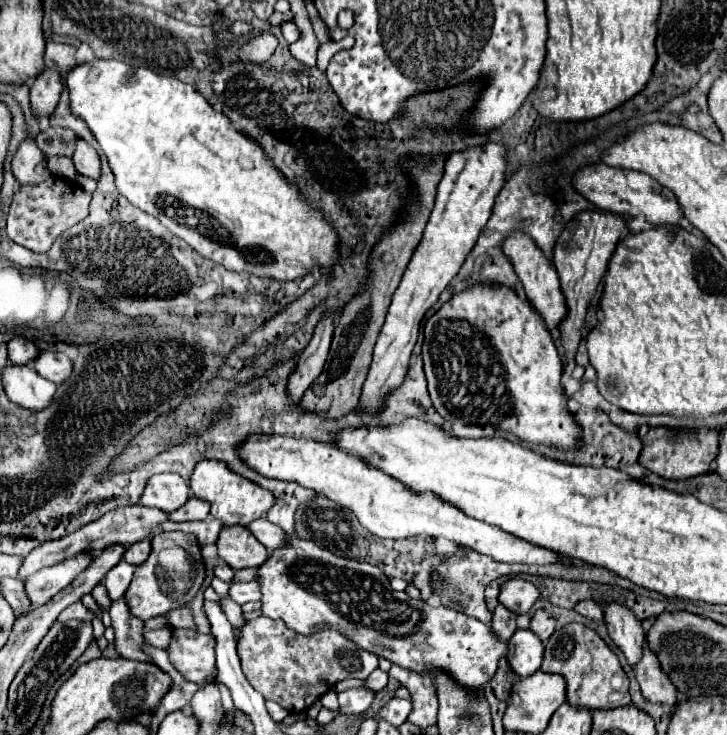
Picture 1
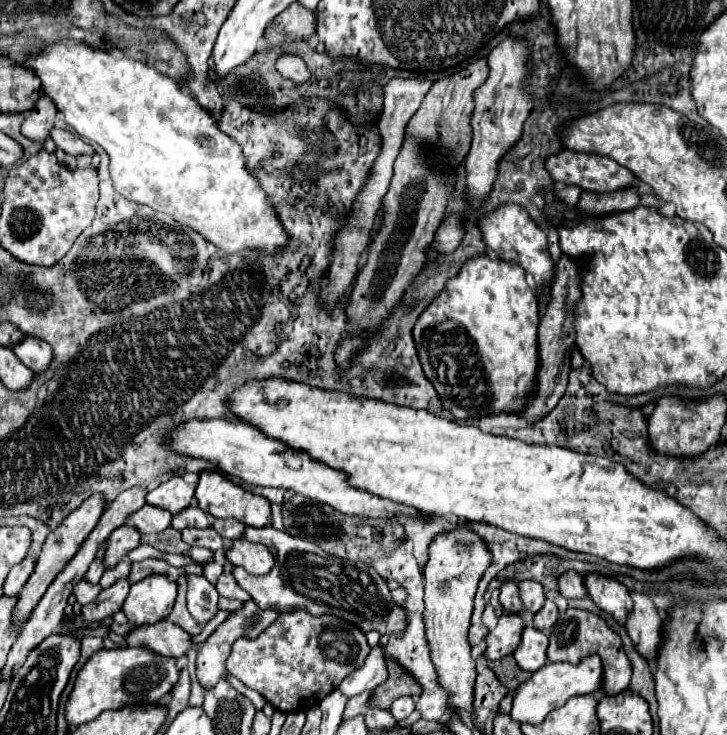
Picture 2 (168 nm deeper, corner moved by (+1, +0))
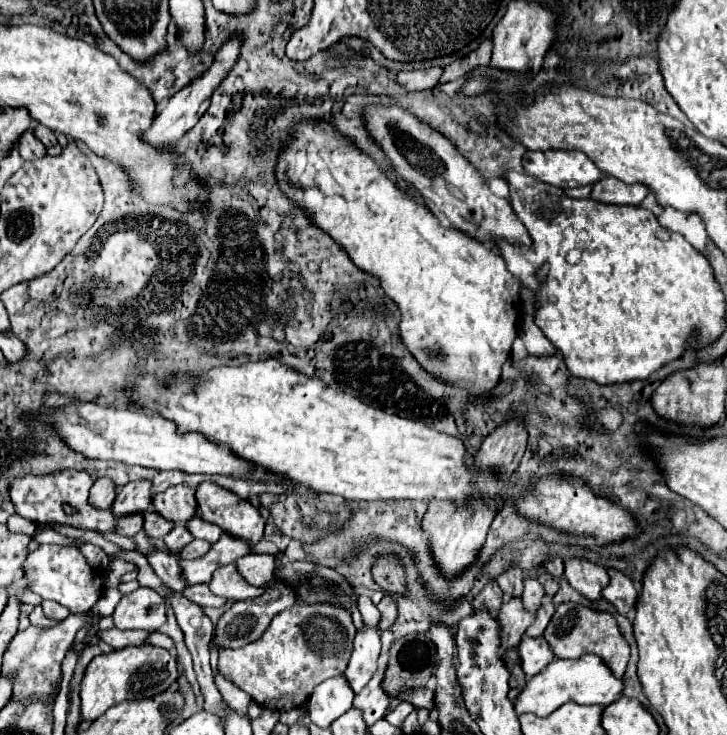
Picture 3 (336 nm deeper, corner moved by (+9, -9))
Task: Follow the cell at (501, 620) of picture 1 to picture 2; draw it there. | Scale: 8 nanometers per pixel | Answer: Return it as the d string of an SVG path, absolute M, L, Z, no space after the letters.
M505 580L501 584L501 604L505 608L505 612L521 612L523 604L519 598L519 586L515 580Z

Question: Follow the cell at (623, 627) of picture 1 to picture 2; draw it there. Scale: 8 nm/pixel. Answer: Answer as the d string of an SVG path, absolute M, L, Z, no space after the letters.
M587 574L583 582L587 588L587 594L601 610L611 614L617 622L625 624L627 612L631 612L629 590L619 580L601 576L601 574Z

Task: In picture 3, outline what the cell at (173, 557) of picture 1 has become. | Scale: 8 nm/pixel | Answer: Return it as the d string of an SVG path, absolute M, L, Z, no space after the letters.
M149 587L123 595L113 613L117 629L157 631L165 623L165 599Z

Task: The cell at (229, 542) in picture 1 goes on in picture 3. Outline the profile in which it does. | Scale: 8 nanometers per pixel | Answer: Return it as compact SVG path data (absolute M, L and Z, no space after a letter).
M251 553L251 555L239 557L235 561L235 567L245 577L245 581L255 587L261 587L267 581L271 581L273 569L275 569L273 555L263 555L263 553Z

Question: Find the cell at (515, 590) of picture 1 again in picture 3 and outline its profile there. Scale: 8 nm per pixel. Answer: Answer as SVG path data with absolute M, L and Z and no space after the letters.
M527 577L527 579L525 579L525 589L523 589L523 595L521 595L523 607L525 607L527 611L535 613L535 611L541 607L541 597L543 597L543 585L541 585L537 579Z

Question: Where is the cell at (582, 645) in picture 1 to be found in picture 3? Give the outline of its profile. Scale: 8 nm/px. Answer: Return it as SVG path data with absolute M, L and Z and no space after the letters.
M563 603L551 617L543 637L551 645L551 651L557 659L575 659L583 653L593 653L603 659L603 663L613 671L615 677L623 677L625 673L629 661L629 645L625 637L619 633L617 621L609 613L599 613L575 603Z

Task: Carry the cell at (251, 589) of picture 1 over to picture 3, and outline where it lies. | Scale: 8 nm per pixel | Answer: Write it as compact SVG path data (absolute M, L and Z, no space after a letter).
M201 583L201 585L189 585L185 591L183 591L191 601L195 601L199 607L225 607L227 599L223 597L217 597L211 593L209 585Z

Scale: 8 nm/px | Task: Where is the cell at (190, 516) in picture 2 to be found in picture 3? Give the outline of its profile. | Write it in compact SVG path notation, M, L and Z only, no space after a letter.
M175 525L173 531L165 537L165 543L167 543L167 547L169 547L171 551L179 551L179 549L181 549L183 545L187 545L191 539L193 539L193 537L191 537L191 533L187 531L185 525Z

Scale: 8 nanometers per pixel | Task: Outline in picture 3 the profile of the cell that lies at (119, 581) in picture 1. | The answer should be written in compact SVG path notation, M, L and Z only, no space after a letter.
M71 613L65 621L57 623L51 629L39 629L29 627L25 631L19 631L13 641L9 643L5 657L3 657L3 675L15 673L15 685L13 685L13 697L17 699L35 699L35 697L47 697L51 693L51 685L55 681L61 681L61 661L65 657L67 647L73 643L79 629L85 625L97 625L101 621L101 615L97 613Z

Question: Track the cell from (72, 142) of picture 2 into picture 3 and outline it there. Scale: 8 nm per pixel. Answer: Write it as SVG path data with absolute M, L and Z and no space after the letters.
M37 125L37 127L35 127L35 135L37 135L37 139L39 139L45 147L53 147L53 145L57 145L57 137L55 137L55 133L53 133L51 129L47 129L45 125Z

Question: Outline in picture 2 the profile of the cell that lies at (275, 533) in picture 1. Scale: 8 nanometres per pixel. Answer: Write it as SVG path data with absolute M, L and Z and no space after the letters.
M215 518L215 520L211 522L211 526L213 526L225 540L237 540L237 538L243 534L243 530L245 530L245 524L243 524L243 522L237 522L237 520L231 520L231 518L227 518L227 520Z

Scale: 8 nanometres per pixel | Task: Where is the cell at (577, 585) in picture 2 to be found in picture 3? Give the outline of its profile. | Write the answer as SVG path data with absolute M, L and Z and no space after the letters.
M553 557L553 559L545 561L545 569L547 569L555 579L561 579L561 577L563 577L563 559L561 559L561 557Z

